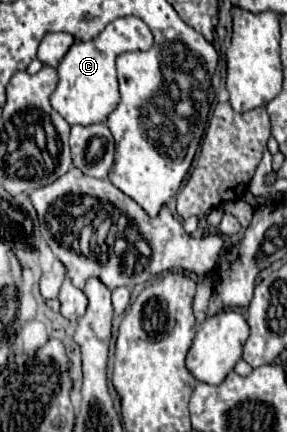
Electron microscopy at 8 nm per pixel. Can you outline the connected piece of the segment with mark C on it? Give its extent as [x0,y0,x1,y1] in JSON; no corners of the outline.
[50,16,152,124]

